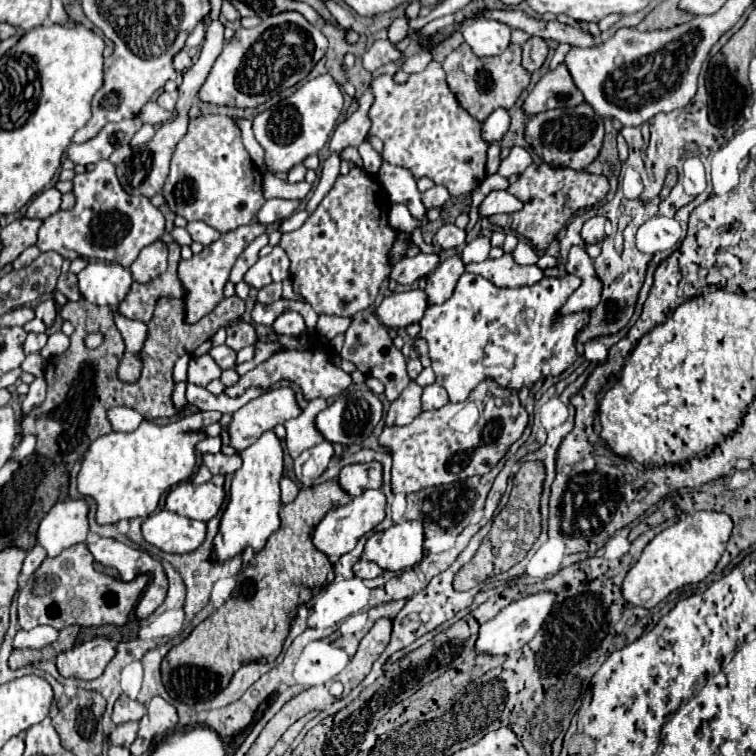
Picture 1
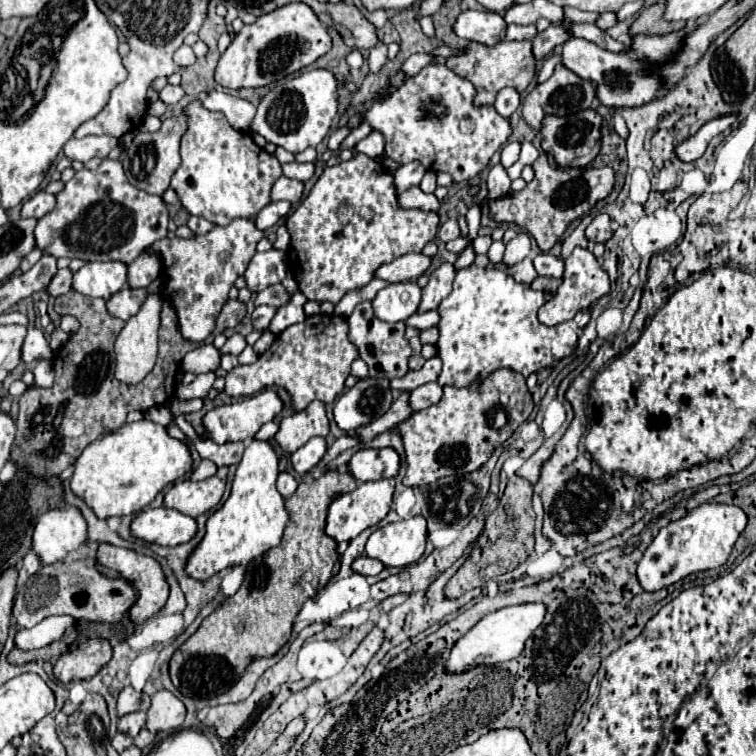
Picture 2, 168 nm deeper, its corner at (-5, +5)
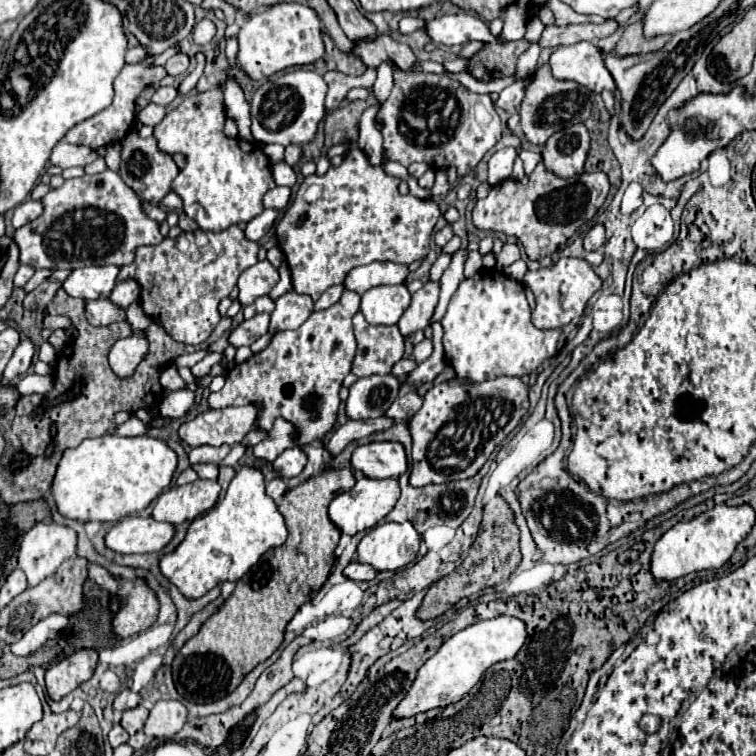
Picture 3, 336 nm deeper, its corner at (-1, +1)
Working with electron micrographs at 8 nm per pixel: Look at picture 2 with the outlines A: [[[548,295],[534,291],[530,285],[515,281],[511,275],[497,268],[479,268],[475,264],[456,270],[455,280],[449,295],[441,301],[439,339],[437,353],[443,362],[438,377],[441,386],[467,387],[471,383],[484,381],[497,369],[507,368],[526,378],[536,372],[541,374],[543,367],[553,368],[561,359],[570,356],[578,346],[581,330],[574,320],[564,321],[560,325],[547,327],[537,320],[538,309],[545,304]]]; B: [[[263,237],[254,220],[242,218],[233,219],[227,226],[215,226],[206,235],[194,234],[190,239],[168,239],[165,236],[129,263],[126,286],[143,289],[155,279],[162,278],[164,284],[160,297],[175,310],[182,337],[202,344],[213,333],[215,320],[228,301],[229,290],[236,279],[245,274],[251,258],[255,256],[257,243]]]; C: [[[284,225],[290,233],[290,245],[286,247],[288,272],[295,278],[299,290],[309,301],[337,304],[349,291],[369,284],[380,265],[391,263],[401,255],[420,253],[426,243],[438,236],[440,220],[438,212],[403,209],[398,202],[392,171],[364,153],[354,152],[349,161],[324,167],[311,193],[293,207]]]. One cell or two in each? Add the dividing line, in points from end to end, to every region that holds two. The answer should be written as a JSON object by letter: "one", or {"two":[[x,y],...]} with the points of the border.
{"A":"one","B":{"two":[[146,252],[155,253],[160,258],[160,277]]},"C":"one"}

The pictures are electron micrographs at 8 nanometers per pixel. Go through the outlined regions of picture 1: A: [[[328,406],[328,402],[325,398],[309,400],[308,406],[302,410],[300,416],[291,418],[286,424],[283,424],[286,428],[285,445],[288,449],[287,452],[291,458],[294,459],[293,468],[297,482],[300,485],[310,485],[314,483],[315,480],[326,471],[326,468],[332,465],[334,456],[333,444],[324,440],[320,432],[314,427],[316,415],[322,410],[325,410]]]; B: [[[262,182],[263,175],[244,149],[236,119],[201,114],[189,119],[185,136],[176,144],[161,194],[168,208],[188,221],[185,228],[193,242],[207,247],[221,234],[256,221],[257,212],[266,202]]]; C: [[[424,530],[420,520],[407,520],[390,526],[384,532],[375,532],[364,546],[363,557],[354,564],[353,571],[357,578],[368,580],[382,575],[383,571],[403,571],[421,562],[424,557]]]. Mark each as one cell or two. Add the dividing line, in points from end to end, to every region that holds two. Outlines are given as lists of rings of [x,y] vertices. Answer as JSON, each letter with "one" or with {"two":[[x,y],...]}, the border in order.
{"A":{"two":[[323,441],[302,451],[294,459]]},"B":{"two":[[188,221],[204,221],[221,233]]},"C":{"two":[[363,557],[374,561],[383,570]]}}

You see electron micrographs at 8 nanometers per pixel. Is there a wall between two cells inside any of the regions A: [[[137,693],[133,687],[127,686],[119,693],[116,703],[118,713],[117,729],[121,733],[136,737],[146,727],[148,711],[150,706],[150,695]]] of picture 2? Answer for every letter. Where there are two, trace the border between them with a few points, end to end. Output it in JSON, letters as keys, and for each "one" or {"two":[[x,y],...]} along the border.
{"A":{"two":[[145,712],[143,710],[135,710],[118,718]]}}

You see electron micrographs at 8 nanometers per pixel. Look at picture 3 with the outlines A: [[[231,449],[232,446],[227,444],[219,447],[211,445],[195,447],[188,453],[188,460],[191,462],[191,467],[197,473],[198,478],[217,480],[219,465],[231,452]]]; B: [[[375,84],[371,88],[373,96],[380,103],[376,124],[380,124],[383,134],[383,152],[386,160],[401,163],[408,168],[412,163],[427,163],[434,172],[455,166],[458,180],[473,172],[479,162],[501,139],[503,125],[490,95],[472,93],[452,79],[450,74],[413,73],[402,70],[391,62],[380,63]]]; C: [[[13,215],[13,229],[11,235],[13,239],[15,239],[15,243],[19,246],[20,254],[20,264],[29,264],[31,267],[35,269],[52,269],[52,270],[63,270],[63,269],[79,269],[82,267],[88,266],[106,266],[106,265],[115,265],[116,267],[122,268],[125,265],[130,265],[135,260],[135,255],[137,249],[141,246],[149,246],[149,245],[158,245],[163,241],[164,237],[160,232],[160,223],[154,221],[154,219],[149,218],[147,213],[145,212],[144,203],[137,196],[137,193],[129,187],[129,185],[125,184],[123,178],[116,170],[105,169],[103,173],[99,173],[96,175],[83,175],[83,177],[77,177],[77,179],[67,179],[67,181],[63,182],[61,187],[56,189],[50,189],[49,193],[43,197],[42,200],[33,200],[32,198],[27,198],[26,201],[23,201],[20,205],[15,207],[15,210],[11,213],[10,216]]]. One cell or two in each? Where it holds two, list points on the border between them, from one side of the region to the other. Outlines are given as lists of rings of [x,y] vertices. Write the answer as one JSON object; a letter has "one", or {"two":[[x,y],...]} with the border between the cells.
{"A":{"two":[[191,465],[209,462],[218,466]]},"B":{"two":[[394,66],[392,71],[392,89],[388,96],[380,103]]},"C":{"two":[[42,200],[43,209],[40,215],[31,222],[27,222],[13,230]]}}

